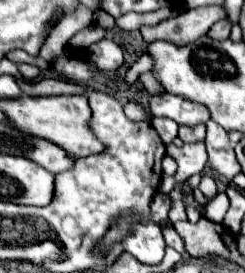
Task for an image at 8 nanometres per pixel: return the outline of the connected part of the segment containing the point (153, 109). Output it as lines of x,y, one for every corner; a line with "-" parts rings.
168,92
162,96
152,96
148,108
152,116
166,116
180,126
198,126
210,120
210,112
206,106

